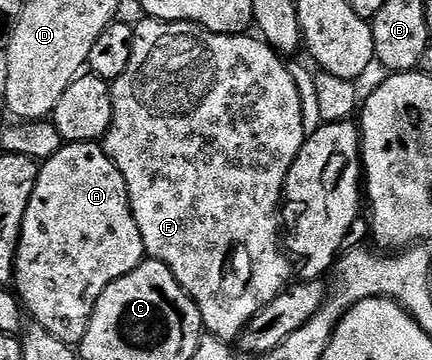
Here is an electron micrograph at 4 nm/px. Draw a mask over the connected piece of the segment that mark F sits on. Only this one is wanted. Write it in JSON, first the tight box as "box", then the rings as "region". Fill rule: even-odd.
{"box":[101,17,308,341],"region":[[[146,17],[140,20],[140,23],[134,24],[135,40],[133,57],[129,57],[129,69],[125,69],[125,73],[114,80],[111,88],[113,117],[111,128],[103,136],[101,146],[117,165],[117,169],[121,169],[121,177],[125,177],[131,212],[137,221],[137,229],[141,229],[144,252],[165,264],[173,277],[177,277],[179,284],[197,305],[208,336],[235,341],[248,321],[261,313],[261,309],[265,309],[265,305],[269,305],[269,301],[273,301],[273,297],[281,294],[292,282],[293,263],[281,246],[281,204],[285,199],[287,174],[303,147],[303,140],[308,136],[302,120],[301,94],[294,84],[288,64],[279,52],[254,34],[218,35],[205,30],[198,23],[163,23],[160,19]]]}

